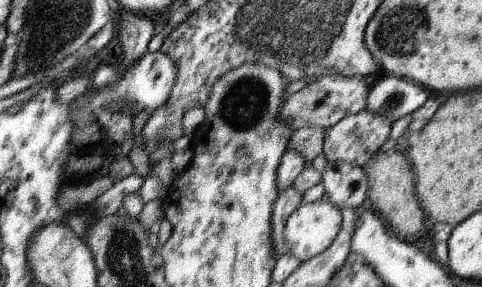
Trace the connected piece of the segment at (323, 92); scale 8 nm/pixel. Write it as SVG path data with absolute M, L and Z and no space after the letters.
M325 76L314 82L309 82L291 96L287 95L278 118L284 124L288 124L293 131L305 126L327 130L345 116L358 114L366 109L370 89L366 78L362 78L362 76Z

